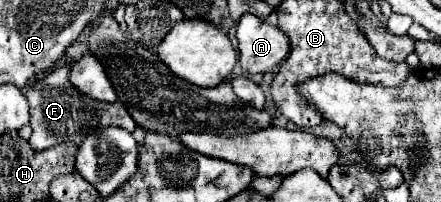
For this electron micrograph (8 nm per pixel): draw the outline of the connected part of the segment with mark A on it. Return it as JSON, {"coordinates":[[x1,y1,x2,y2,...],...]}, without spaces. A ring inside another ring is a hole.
{"coordinates":[[242,16,236,26,240,66,248,74,270,72,288,56,286,34,256,16]]}

